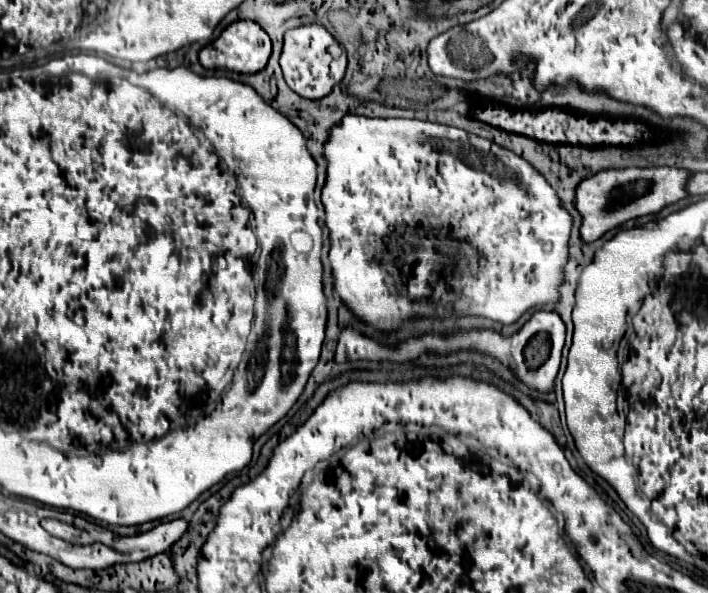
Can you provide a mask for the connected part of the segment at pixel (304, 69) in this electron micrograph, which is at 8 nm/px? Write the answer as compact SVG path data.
M311 24L285 32L285 44L279 62L287 86L297 96L305 100L321 100L331 94L335 84L341 82L347 66L347 56L343 46L323 26Z

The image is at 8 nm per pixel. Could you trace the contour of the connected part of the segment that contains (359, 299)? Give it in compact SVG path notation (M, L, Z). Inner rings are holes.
M355 114L345 116L341 126L331 130L325 144L325 156L329 168L321 198L325 206L325 224L331 230L329 240L333 240L329 262L335 276L335 290L339 298L359 318L373 324L377 332L395 331L411 317L433 316L445 310L460 315L487 316L495 322L513 324L525 310L559 300L557 286L561 284L561 268L567 262L565 246L571 232L571 216L561 208L557 194L547 180L523 158L453 126L405 118L365 118ZM447 228L453 228L455 244L463 248L461 252L467 248L473 250L473 256L463 254L469 268L461 270L457 266L459 260L455 258L455 268L450 273L451 286L443 280L433 288L433 294L439 300L432 297L415 300L423 286L429 288L429 282L433 282L437 275L449 272L443 270L445 262L435 250L437 246L447 248ZM401 242L411 248L407 248L405 254L391 256ZM373 254L385 254L381 268L373 270Z

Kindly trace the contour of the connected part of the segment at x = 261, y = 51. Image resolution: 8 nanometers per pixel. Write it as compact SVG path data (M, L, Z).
M237 20L231 26L227 26L221 36L213 42L209 42L201 52L199 52L199 62L203 68L213 68L213 70L231 70L231 72L241 72L241 74L255 74L263 70L269 62L271 56L271 40L263 32L263 28L251 20Z

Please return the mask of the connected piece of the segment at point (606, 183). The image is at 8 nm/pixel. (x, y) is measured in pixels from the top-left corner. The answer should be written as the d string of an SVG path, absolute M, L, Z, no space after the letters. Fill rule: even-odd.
M647 166L647 168L617 168L593 174L575 188L575 208L583 222L579 228L583 242L595 242L609 228L617 228L627 220L639 216L659 214L665 206L687 198L685 184L691 172L675 166Z

